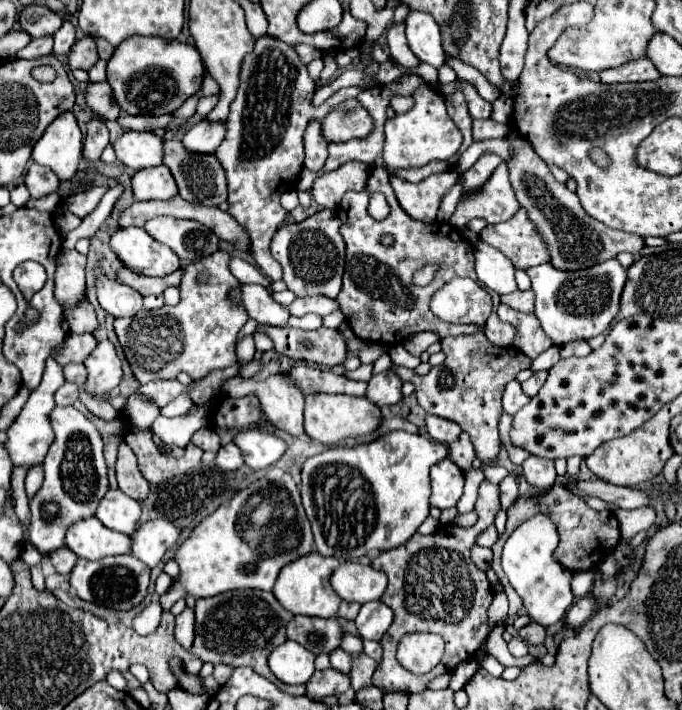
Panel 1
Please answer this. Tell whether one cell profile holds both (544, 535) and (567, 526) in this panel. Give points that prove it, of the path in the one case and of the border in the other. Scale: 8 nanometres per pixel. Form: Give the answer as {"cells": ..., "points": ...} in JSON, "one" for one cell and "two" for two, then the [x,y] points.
{"cells":"two","points":[[519,526],[533,517],[539,515],[547,516],[555,524],[555,529],[557,529],[559,534],[559,544],[553,553],[553,557],[557,560]]}

